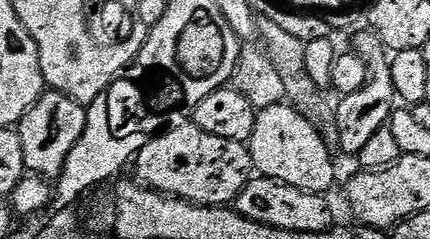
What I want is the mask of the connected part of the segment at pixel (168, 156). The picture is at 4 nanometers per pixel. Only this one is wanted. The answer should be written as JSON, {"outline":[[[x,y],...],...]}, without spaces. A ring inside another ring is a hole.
{"outline":[[[192,122],[179,124],[170,131],[163,132],[152,142],[148,142],[148,146],[144,146],[144,150],[138,152],[137,164],[139,176],[137,179],[145,187],[153,188],[155,192],[163,193],[171,198],[186,200],[190,204],[201,204],[203,208],[233,205],[244,190],[244,186],[250,184],[256,172],[249,147],[243,141],[216,138],[216,134],[208,134]]]}

